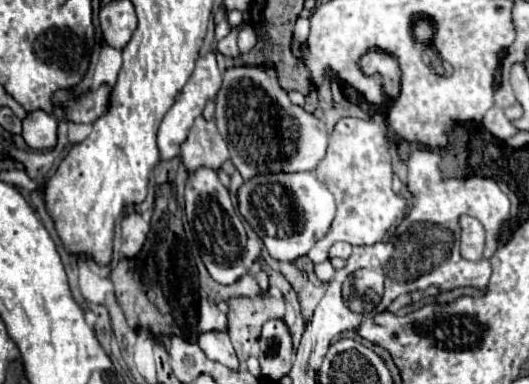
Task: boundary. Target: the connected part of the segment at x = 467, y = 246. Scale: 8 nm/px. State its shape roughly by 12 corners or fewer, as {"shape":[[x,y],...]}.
{"shape":[[462,216],[460,250],[466,260],[480,260],[484,234],[478,222]]}

